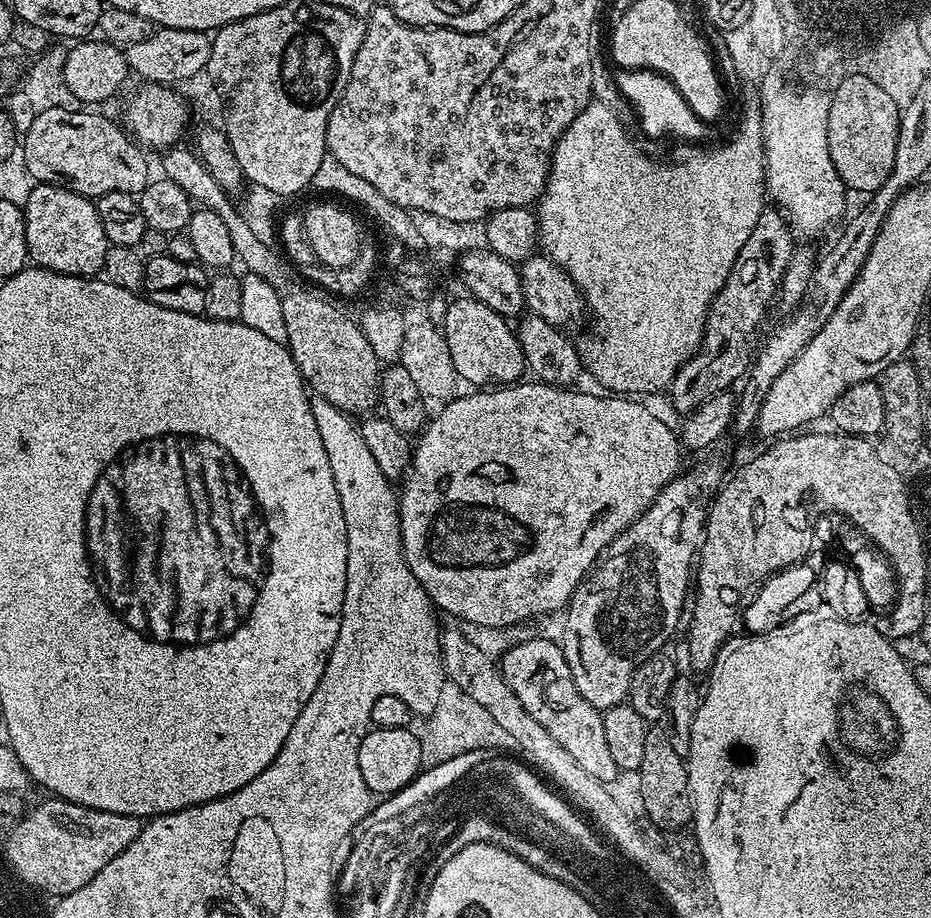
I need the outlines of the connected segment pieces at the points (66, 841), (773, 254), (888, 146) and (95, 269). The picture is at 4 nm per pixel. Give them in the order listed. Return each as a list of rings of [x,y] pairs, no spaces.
[[[69,800],[46,802],[39,812],[28,817],[24,824],[17,828],[8,846],[11,863],[17,872],[40,887],[50,888],[53,892],[69,892],[86,886],[100,865],[106,860],[113,860],[140,836],[143,821],[138,816],[123,816],[106,810],[94,810],[81,804],[71,804]]]
[[[775,206],[765,207],[758,222],[754,222],[754,230],[748,232],[746,246],[738,250],[738,258],[734,258],[734,266],[726,282],[712,299],[700,349],[677,370],[676,377],[672,379],[672,404],[680,414],[692,412],[702,406],[706,398],[727,392],[735,380],[740,382],[745,379],[753,365],[754,349],[758,344],[756,331],[763,326],[776,296],[778,300],[780,283],[784,280],[788,263],[792,261],[792,236],[794,229],[784,213]]]
[[[854,76],[846,77],[832,95],[833,105],[829,107],[829,142],[830,158],[834,162],[834,170],[842,178],[845,189],[871,194],[879,190],[890,176],[894,166],[894,150],[898,146],[900,118],[902,115],[898,103],[891,91],[881,87],[873,87],[869,79]]]
[[[33,183],[23,210],[28,259],[35,267],[49,268],[67,276],[87,276],[89,278],[95,277],[103,269],[106,250],[110,245],[106,238],[106,230],[102,230],[102,222],[98,219],[96,205],[89,197],[79,196],[53,184]]]

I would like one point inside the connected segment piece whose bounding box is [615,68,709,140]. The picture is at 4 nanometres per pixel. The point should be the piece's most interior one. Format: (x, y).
(660, 109)

